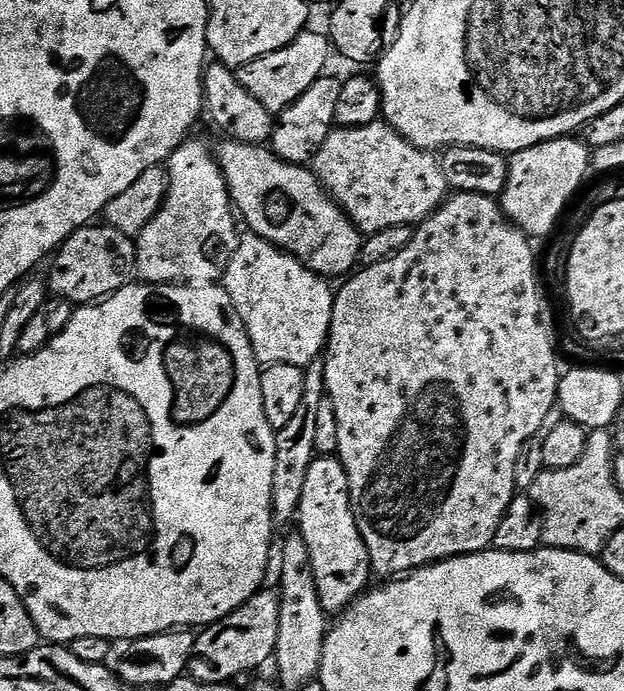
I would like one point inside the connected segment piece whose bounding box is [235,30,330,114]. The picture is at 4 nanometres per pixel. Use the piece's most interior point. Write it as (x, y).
(277, 80)

